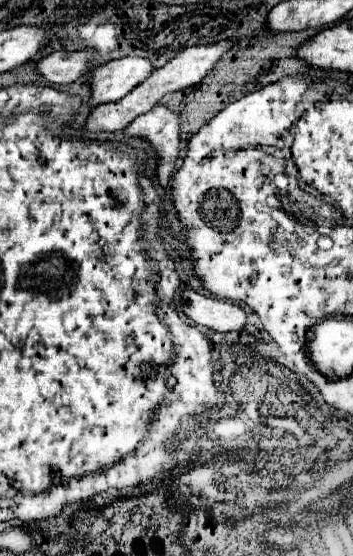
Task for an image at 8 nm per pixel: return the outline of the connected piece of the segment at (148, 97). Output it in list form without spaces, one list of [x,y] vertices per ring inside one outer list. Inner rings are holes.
[[[220,40],[220,42],[214,42],[214,44],[204,44],[204,46],[190,46],[186,50],[182,50],[178,56],[174,56],[166,66],[154,70],[148,80],[144,80],[140,86],[136,86],[134,92],[130,92],[128,96],[124,96],[124,100],[118,100],[118,102],[112,102],[112,104],[100,104],[92,110],[88,122],[86,122],[86,130],[90,132],[100,132],[100,130],[106,130],[106,132],[118,132],[118,130],[124,130],[132,120],[136,120],[138,116],[150,112],[158,100],[170,92],[178,92],[178,90],[184,90],[184,88],[190,88],[190,86],[196,86],[204,80],[204,76],[208,76],[214,66],[220,62],[220,58],[234,46],[232,40]]]

